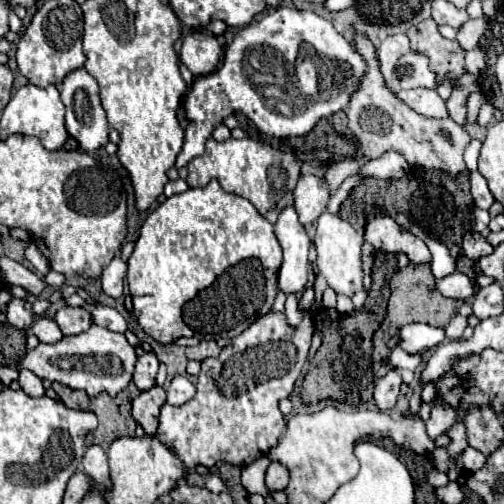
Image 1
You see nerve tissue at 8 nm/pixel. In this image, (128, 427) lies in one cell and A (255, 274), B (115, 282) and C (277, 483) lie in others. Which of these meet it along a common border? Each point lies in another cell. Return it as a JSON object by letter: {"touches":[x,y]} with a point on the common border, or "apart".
{"A":"apart","B":"apart","C":"apart"}

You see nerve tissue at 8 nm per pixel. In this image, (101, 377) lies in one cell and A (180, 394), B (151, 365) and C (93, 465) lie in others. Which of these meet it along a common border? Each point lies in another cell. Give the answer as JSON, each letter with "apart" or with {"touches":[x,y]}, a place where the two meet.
{"A":"apart","B":{"touches":[134,369]},"C":"apart"}

